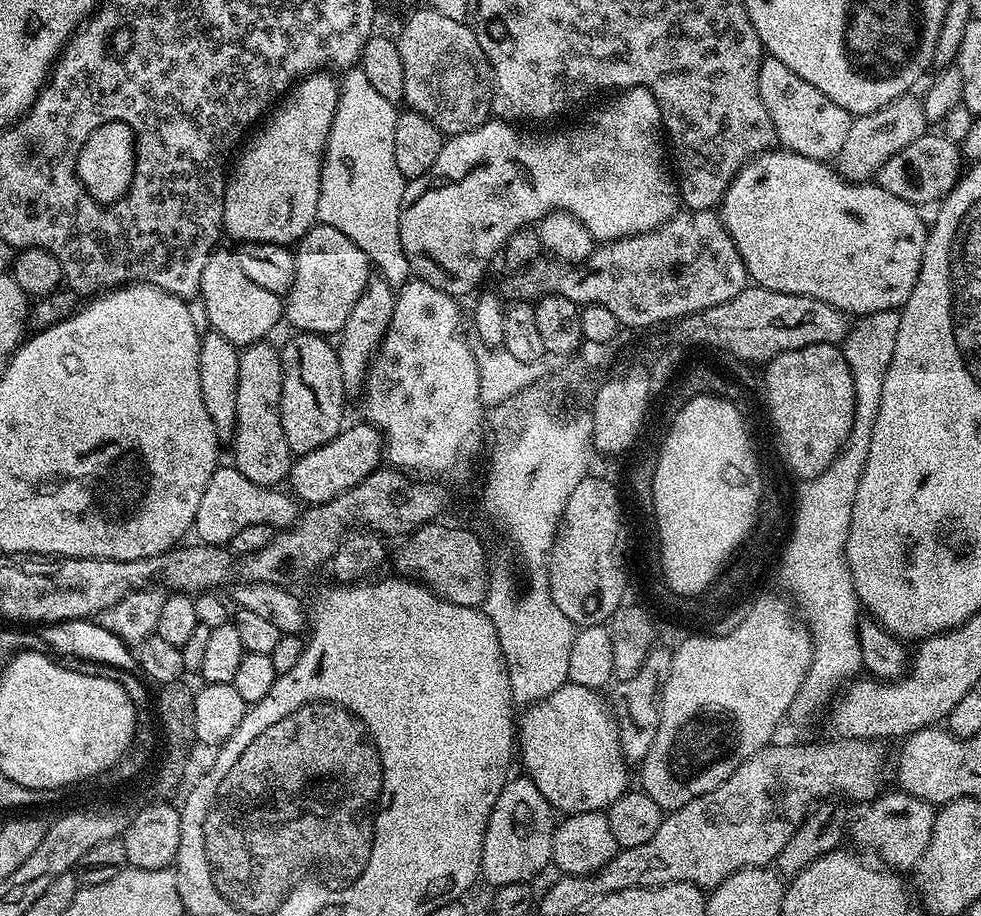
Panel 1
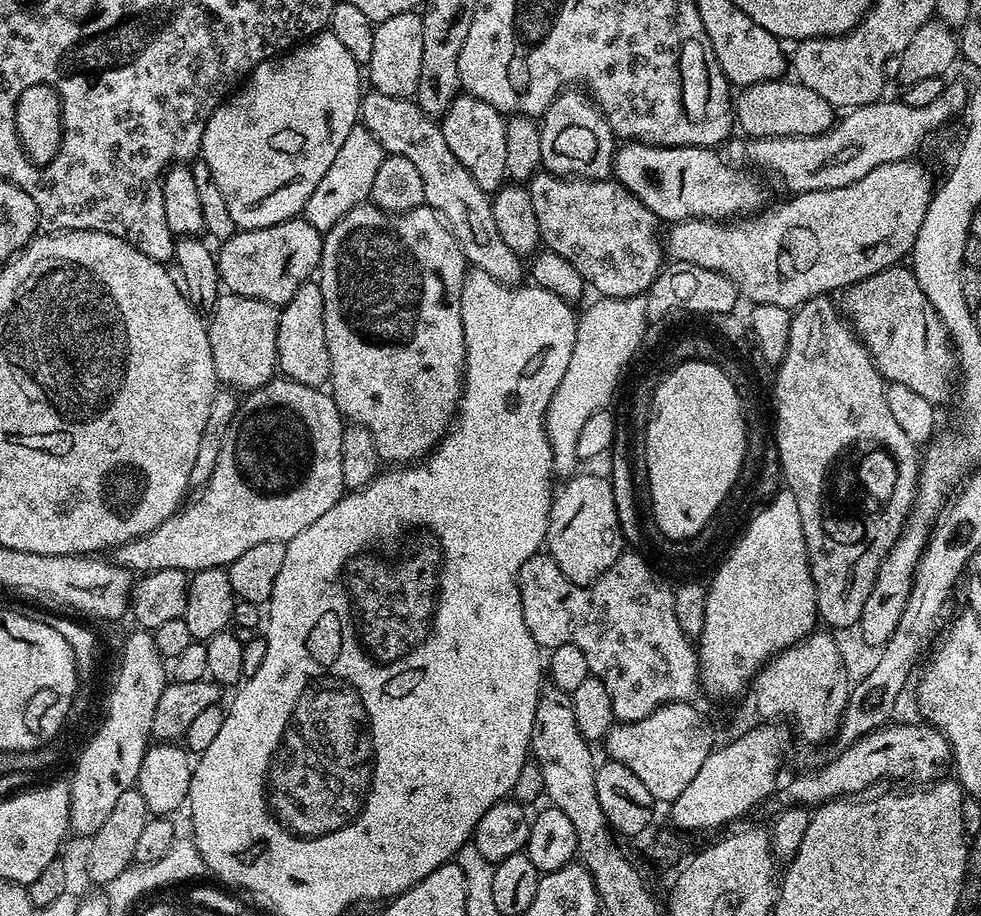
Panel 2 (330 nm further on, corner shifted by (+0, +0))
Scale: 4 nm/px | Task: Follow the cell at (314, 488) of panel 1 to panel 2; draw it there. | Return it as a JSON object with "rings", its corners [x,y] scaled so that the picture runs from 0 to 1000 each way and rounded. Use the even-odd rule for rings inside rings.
{"rings":[[[278,413],[271,421],[248,433],[239,464],[239,479],[227,491],[214,526],[197,550],[189,549],[165,574],[153,583],[123,594],[117,599],[117,615],[134,620],[136,626],[150,627],[166,620],[190,626],[236,616],[251,600],[266,592],[299,590],[312,574],[324,570],[336,552],[352,540],[349,522],[349,474],[353,460],[333,427],[310,421],[293,413]]]}

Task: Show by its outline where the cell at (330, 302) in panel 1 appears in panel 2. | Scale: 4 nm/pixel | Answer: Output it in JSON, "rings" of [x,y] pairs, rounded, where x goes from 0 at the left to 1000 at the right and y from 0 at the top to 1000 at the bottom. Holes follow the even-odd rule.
{"rings":[[[309,238],[293,240],[270,249],[241,252],[223,267],[220,294],[229,316],[251,325],[263,325],[288,334],[300,325],[300,319],[323,300],[330,272],[328,254]]]}

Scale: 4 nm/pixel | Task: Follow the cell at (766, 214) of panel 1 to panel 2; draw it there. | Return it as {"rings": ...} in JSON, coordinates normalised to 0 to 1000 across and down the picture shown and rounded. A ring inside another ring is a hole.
{"rings":[[[636,155],[629,160],[627,195],[642,207],[669,235],[670,241],[745,241],[759,234],[771,234],[780,226],[779,205],[757,182],[742,183],[725,162],[671,162],[651,155]]]}

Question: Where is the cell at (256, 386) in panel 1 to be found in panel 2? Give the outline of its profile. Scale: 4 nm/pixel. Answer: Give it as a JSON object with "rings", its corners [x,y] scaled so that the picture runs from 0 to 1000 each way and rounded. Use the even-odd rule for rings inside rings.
{"rings":[[[233,318],[222,325],[222,330],[214,337],[210,353],[214,386],[218,391],[220,413],[225,420],[252,430],[278,415],[285,392],[281,368],[284,350],[285,336],[275,330],[251,325]]]}

